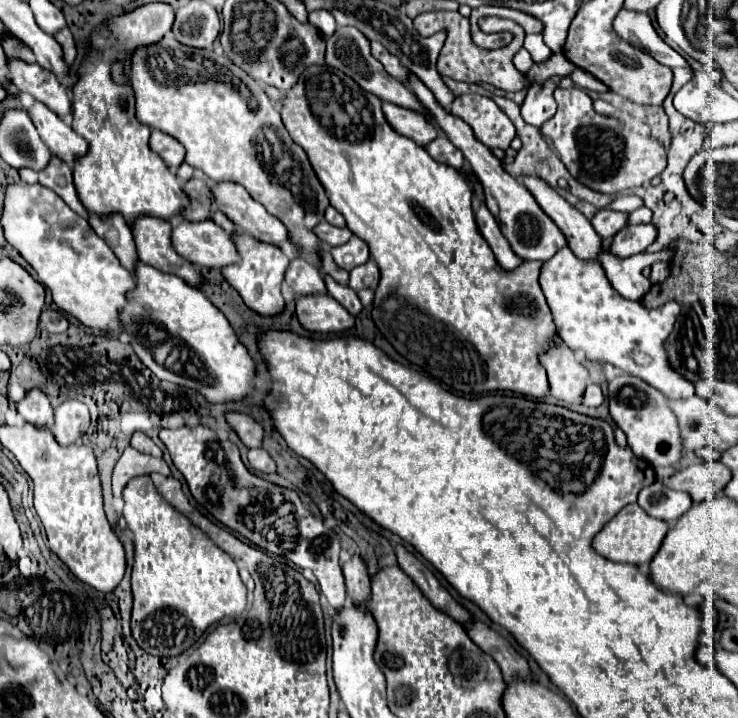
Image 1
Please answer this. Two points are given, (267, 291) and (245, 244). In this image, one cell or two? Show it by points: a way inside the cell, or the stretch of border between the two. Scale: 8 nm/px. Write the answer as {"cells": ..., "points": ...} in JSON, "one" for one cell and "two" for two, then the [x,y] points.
{"cells":"one","points":[[276,272],[269,261]]}

